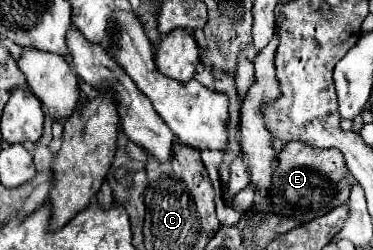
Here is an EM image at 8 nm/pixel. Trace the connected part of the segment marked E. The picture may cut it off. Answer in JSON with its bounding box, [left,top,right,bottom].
[269,142,353,224]

